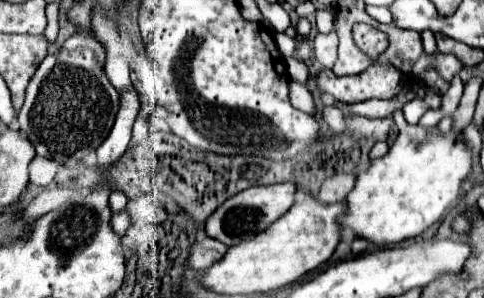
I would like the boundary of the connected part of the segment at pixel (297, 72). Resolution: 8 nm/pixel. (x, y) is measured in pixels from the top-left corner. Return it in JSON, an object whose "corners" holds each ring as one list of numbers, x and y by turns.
{"corners":[[295,57,287,59,287,73,289,73,291,79,295,79,295,81,299,81,299,83,303,83,303,85,307,83,309,69,307,69,307,65,305,65,303,61,299,61,299,59,295,59]]}

